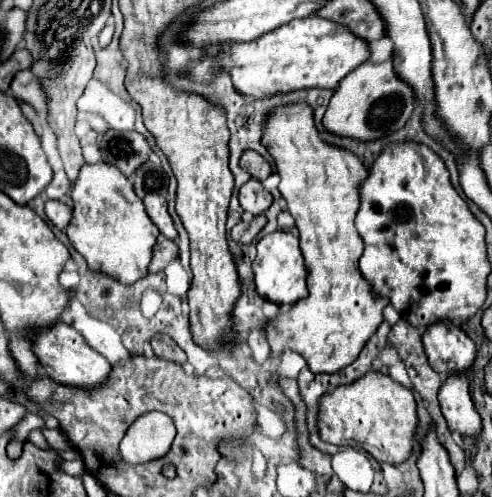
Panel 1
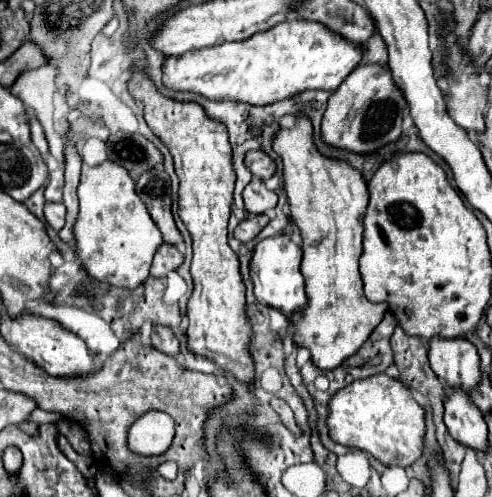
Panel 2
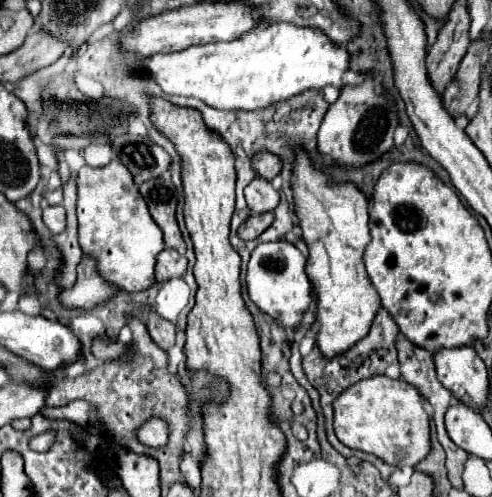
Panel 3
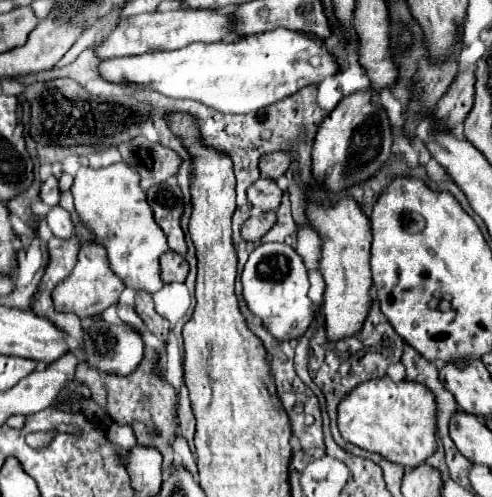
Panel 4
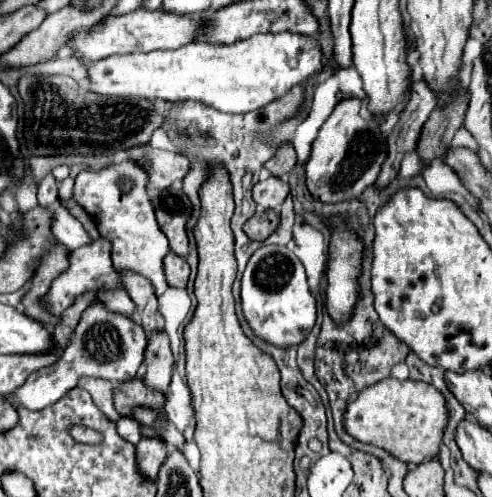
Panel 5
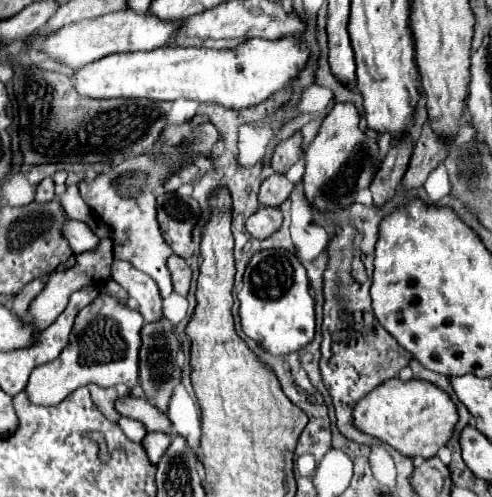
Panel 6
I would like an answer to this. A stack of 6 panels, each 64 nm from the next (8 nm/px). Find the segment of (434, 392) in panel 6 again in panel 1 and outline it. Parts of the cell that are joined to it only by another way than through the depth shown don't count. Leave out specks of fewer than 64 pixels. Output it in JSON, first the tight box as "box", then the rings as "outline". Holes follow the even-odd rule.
{"box":[318,372,416,464],"outline":[[[370,372],[360,380],[334,388],[324,394],[318,404],[318,434],[324,442],[336,446],[352,446],[368,452],[378,462],[400,464],[412,452],[416,430],[416,402],[408,388],[392,380],[388,374]]]}

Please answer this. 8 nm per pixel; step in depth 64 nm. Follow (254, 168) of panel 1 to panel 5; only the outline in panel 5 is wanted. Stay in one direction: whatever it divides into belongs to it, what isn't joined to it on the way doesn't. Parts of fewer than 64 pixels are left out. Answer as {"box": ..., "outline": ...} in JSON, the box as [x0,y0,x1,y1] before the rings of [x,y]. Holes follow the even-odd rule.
{"box":[264,142,296,177],"outline":[[[286,142],[286,146],[280,146],[274,154],[274,158],[270,158],[264,168],[275,177],[282,177],[292,170],[292,166],[296,164],[296,152],[294,146],[290,142]]]}

